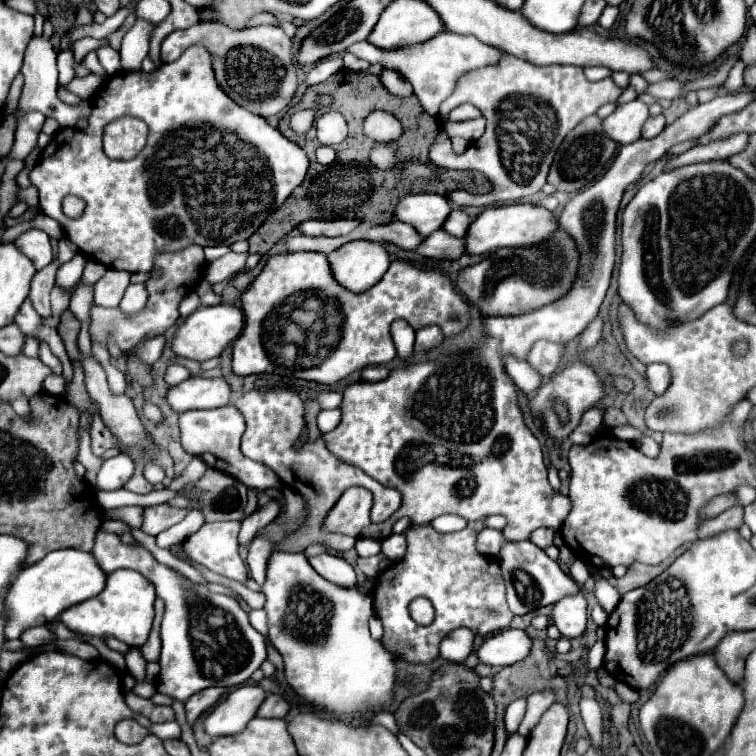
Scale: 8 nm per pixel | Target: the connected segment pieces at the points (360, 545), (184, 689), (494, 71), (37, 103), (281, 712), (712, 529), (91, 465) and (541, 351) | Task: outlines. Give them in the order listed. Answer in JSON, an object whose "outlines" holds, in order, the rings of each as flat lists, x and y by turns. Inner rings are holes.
{"outlines":[[[358,539,356,541,356,553,358,557,372,557,380,553,380,541,376,539]],[[98,531,94,557,106,573,116,569,134,569,142,573,154,587,156,595,166,603,162,619,162,655,156,689,172,699,186,701,190,695,206,687,238,687,266,659,266,639,250,625,244,607,230,595,212,593,208,587,192,583,180,571,160,565,142,545,126,545,118,535],[218,649,226,653,218,653]],[[508,53,502,55,502,61,494,67,482,67,478,71,472,71,466,77,458,79,456,91,440,105,440,113,448,113,448,107,456,107,456,105,464,105,464,103,472,103,476,105,482,115,486,117,488,125,484,135,480,137,480,141,472,143,464,155,456,155,450,147,450,141,446,135,438,135,436,143,430,147,430,155,432,155,432,163,438,167,446,167,446,169,476,169,480,173,486,175,488,183,492,185,492,189,487,194,475,195,466,190,456,190,447,194,450,202,459,207,470,207,480,205,510,205,510,203,518,203,520,199,538,193,548,177,552,159,562,143,562,139,568,135,568,131,572,131,584,117,596,113,602,105,606,105,608,101,616,101,620,97,622,89,618,89,614,85,612,79,602,79,602,81,588,81,584,77,582,67,574,67,574,65,548,65,548,67,540,67,540,65,532,65,524,59,512,57],[502,101,512,101,512,127,506,129,504,127,504,103]],[[36,37,36,39,32,39,28,43,24,65,22,65,20,73,24,75,24,89,22,89,22,95,20,95,16,111,40,111,46,117,56,117,56,119,60,119,60,127,62,129,74,127,80,119,88,119,90,117,90,111,92,111,90,101,82,101,80,105,66,105,56,97,56,91,58,91,56,53,54,53,54,49,52,49,48,39]],[[268,695,258,709,258,717,286,717,290,703,280,695]],[[734,505,730,507,728,511,720,513,718,517,712,517,708,521,704,521,704,525,698,529,700,533,700,539,708,539,708,537,714,537,718,533,724,533,728,529,740,529,742,527,742,515,744,515,744,509,740,505]],[[82,415,82,417,80,417,80,441,82,441,82,443,80,443,78,461,86,467,86,481,88,481,92,487,96,487,96,475,98,475,98,469,100,469,100,465,102,465,102,459,96,457,96,455,92,453,92,449,90,449,90,435,82,429,86,421,88,421,88,417]],[[540,341,540,345,534,345,532,351,528,353,528,363,530,367,534,367,542,377,550,377,562,357,562,349,564,345,556,345,550,341]]]}

